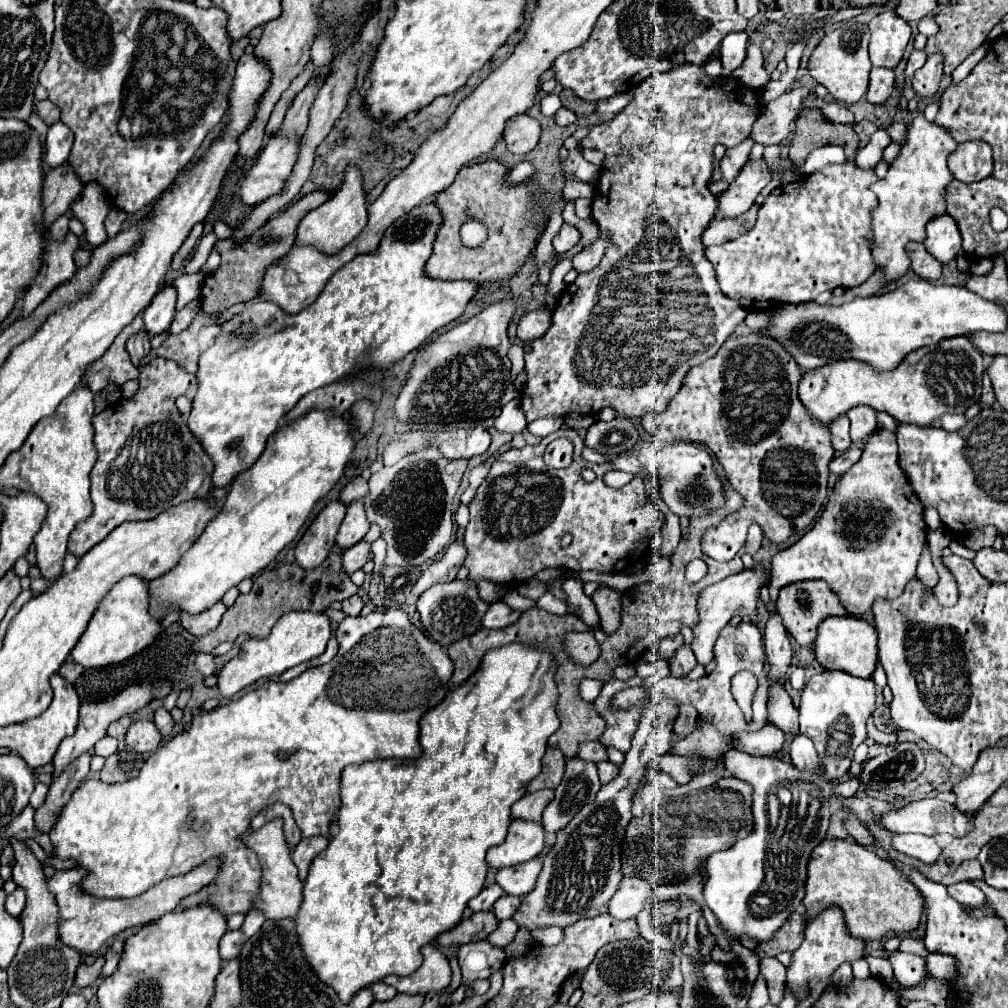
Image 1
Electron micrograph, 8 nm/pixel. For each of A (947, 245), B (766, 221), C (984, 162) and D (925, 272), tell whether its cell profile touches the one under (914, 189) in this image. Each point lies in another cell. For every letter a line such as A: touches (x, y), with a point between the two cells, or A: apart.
A: touches (928, 222)
B: touches (871, 221)
C: touches (947, 163)
D: touches (907, 253)

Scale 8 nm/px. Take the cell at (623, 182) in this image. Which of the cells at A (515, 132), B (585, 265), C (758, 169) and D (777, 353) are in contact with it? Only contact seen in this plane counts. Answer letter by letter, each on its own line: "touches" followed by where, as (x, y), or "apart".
A: apart
B: touches (601, 257)
C: touches (717, 205)
D: touches (685, 375)

